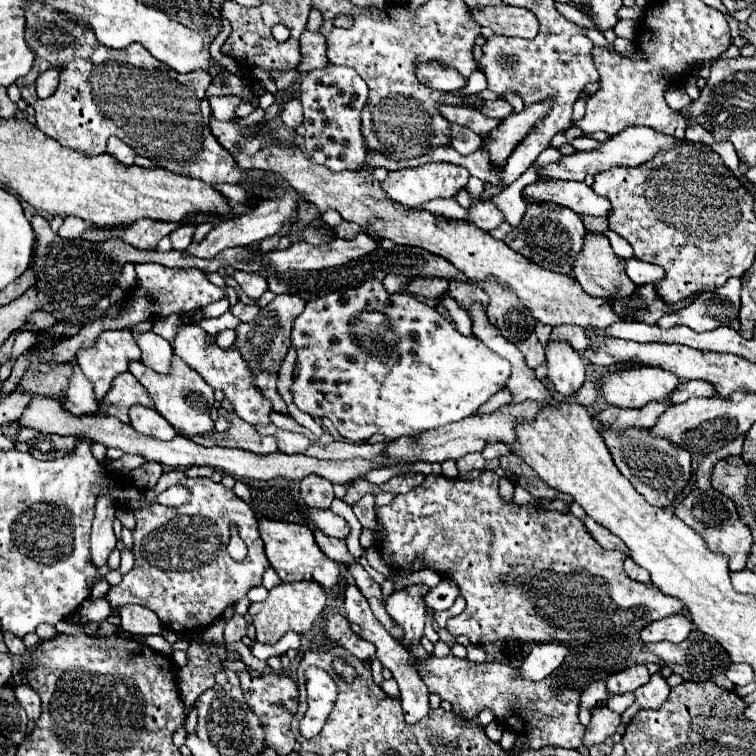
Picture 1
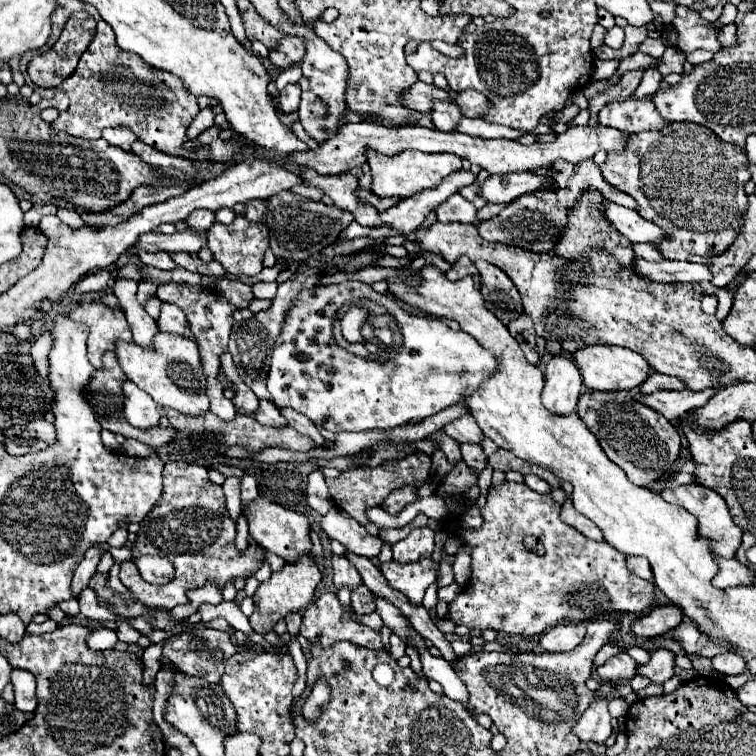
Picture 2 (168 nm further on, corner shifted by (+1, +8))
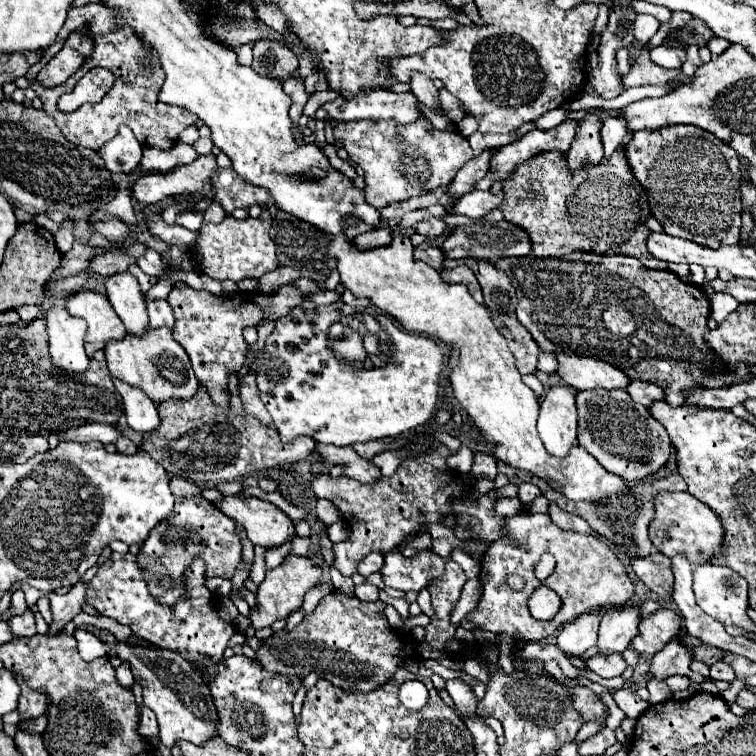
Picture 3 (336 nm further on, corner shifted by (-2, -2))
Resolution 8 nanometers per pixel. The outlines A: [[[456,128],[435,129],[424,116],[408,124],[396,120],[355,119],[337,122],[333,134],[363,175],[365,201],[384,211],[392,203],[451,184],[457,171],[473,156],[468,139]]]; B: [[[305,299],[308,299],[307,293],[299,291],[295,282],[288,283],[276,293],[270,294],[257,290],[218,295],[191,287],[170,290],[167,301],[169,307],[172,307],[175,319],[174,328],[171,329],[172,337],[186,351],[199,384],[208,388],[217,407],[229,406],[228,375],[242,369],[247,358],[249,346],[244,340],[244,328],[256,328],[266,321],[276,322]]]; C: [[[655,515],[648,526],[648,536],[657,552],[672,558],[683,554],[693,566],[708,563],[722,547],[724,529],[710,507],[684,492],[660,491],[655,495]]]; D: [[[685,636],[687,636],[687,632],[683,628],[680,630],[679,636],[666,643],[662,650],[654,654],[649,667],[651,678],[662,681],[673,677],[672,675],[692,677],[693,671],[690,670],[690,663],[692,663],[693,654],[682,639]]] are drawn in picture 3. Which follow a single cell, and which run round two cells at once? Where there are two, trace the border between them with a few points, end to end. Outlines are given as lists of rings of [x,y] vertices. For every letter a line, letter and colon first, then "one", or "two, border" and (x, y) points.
A: one
B: one
C: one
D: one

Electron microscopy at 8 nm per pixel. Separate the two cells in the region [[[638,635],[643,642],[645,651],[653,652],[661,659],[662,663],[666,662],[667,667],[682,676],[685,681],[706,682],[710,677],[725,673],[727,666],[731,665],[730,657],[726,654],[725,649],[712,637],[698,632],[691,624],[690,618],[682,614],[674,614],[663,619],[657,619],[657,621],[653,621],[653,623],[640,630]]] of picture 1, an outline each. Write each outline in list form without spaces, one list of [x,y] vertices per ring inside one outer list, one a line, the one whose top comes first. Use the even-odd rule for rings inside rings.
[[[674,614],[663,619],[657,619],[639,631],[643,644],[670,641],[680,643],[688,638],[692,632],[693,624],[690,618],[682,614]]]
[[[694,627],[688,638],[680,643],[662,641],[643,644],[643,648],[645,651],[650,651],[657,655],[662,663],[666,662],[667,667],[670,667],[674,673],[682,676],[685,681],[706,682],[710,677],[714,677],[719,673],[725,673],[727,666],[731,665],[730,657],[726,654],[725,649],[712,637],[698,632]]]

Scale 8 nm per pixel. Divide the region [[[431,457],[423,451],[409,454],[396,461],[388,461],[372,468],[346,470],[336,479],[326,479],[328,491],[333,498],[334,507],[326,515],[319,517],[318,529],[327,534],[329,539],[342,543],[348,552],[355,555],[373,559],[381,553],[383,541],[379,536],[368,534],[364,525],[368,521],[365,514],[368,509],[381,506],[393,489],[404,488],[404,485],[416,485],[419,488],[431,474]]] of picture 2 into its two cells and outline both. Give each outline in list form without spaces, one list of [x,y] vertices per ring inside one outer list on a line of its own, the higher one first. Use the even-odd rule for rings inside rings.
[[[416,451],[405,458],[388,461],[372,468],[346,470],[341,472],[336,479],[326,479],[328,491],[333,498],[334,506],[343,509],[348,513],[348,516],[353,517],[353,520],[364,526],[369,522],[365,512],[370,508],[384,504],[393,489],[404,488],[404,485],[416,485],[419,488],[425,483],[430,478],[431,463],[430,455],[423,453],[423,451]]]
[[[336,506],[319,517],[318,529],[327,534],[330,540],[342,543],[348,552],[369,559],[381,553],[384,543],[379,536],[368,534],[364,526]]]

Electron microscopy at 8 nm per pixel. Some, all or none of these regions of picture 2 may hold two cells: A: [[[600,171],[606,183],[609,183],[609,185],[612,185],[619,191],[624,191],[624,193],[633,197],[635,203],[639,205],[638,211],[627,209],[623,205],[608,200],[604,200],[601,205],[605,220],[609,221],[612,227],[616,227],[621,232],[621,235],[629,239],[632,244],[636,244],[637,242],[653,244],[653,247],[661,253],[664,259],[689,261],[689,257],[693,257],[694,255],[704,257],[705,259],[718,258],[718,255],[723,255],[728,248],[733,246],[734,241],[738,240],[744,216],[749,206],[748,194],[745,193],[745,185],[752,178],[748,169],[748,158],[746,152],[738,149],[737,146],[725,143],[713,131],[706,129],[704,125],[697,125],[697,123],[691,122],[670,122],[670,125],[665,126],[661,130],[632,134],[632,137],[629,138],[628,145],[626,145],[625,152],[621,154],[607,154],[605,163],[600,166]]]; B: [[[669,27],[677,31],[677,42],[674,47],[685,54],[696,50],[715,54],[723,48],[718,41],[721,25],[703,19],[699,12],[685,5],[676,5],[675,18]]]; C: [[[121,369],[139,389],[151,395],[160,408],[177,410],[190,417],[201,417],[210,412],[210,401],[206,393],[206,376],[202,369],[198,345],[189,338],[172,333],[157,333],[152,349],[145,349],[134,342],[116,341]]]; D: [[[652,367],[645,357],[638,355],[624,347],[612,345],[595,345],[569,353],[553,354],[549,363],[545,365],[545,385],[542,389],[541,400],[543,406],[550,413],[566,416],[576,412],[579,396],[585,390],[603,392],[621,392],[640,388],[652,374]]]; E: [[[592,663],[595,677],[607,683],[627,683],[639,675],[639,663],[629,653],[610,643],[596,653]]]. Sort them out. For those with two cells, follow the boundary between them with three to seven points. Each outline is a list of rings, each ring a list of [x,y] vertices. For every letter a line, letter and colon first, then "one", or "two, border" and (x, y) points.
A: two, border (636, 212), (647, 220), (653, 221), (666, 235), (653, 244)
B: one
C: one
D: two, border (571, 355), (581, 375), (585, 389)
E: two, border (622, 651), (611, 655), (594, 671)

